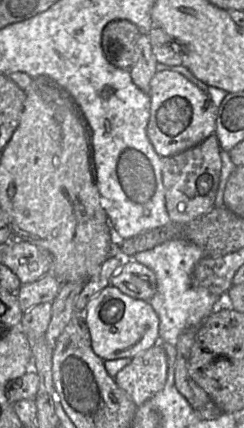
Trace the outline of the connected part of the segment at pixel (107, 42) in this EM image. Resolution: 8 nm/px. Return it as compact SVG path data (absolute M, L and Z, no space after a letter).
M113 20L106 24L101 46L107 61L119 69L130 71L140 33L140 29L128 20Z

